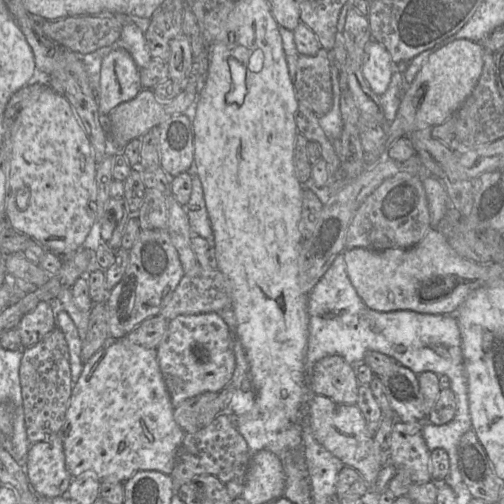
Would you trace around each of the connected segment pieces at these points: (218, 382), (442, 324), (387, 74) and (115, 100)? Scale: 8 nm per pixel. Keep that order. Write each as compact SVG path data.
M215 312L179 315L170 320L168 330L157 346L156 352L161 374L174 408L185 400L204 392L218 393L230 382L235 369L235 354L228 325Z
M343 252L337 255L331 266L309 293L308 314L309 334L304 360L304 380L305 386L310 389L313 367L320 359L326 356L339 355L356 368L359 363L363 363L364 355L369 350L378 351L392 357L397 363L410 369L416 375L422 372L431 371L437 375L446 375L449 377L450 388L456 399L455 416L450 422L443 425L434 425L425 421L422 424L421 434L430 451L441 448L445 450L449 456L449 472L443 482L451 487L455 494L456 491L454 489L456 486L458 488L465 487L466 485L462 480L458 467L457 447L462 435L472 429L472 423L469 411L468 386L462 353L461 333L456 321L456 315L423 314L411 310L378 312L370 309L359 297L348 277Z
M371 39L365 46L361 72L371 90L381 96L387 90L394 64L386 48Z
M111 47L101 62L100 115L108 116L119 104L134 99L141 89L140 69L131 54L125 48Z

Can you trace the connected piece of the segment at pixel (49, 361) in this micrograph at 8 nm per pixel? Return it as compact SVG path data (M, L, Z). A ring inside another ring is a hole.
M55 327L37 344L23 349L20 383L29 442L41 442L61 431L72 394L69 351L63 332Z

